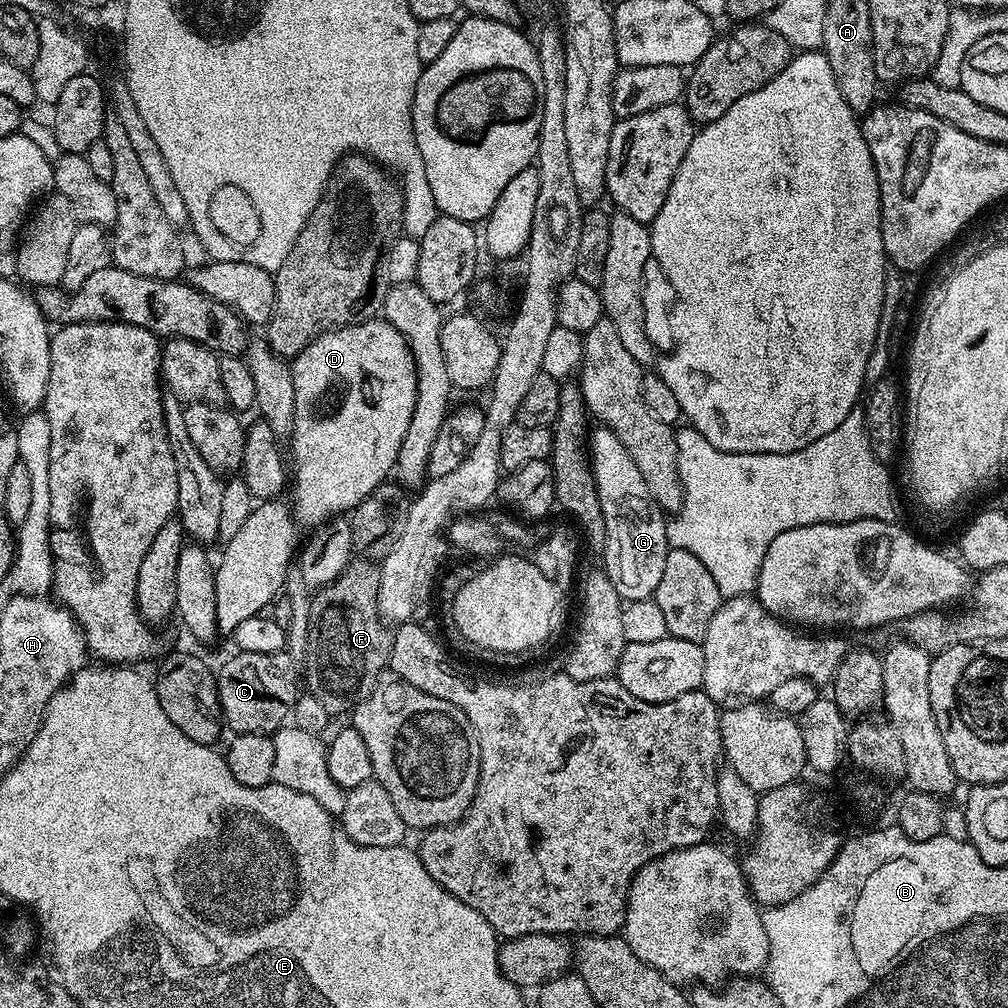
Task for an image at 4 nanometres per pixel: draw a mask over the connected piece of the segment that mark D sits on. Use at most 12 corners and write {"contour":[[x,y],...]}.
{"contour":[[373,318],[294,357],[292,504],[319,526],[393,475],[416,363]]}

